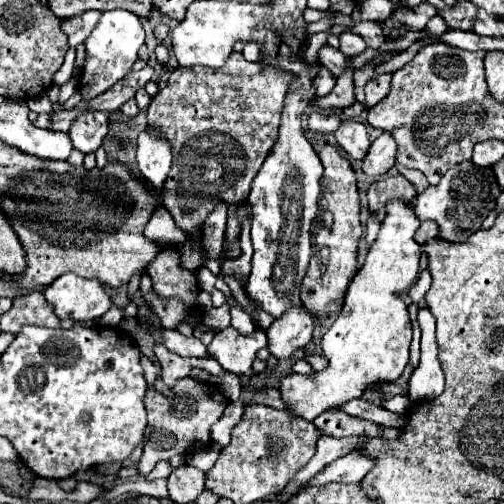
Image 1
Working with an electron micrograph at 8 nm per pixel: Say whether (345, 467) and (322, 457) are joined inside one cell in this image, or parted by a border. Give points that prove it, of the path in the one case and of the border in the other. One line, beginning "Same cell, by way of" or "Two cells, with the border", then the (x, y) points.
Two cells, with the border (299, 490), (301, 485), (312, 479), (319, 471), (326, 468), (327, 465), (339, 460), (339, 457), (346, 455), (348, 452), (356, 450)

